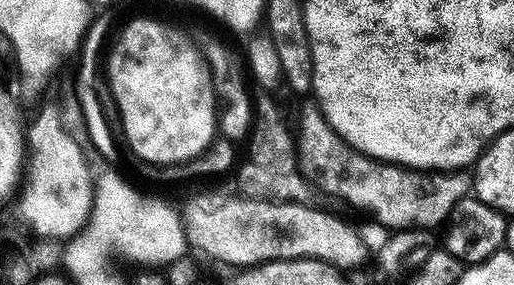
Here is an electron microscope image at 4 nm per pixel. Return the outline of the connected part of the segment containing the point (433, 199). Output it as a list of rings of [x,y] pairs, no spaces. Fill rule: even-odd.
[[[316,102],[301,108],[301,133],[295,136],[296,153],[300,167],[310,181],[318,184],[333,196],[347,200],[355,208],[370,212],[389,230],[424,228],[433,230],[444,225],[451,210],[462,198],[470,195],[471,176],[465,170],[418,170],[403,164],[376,160],[374,156],[353,148],[336,132],[321,113]]]

